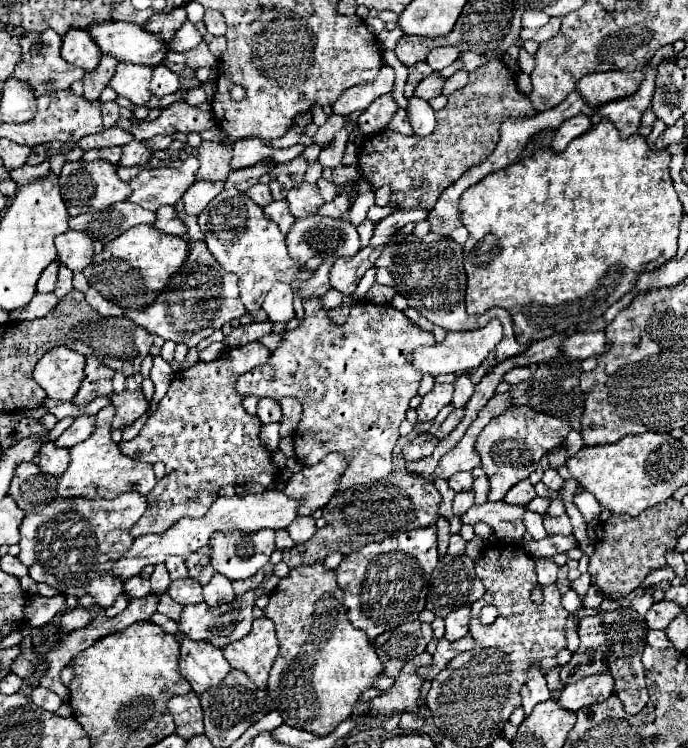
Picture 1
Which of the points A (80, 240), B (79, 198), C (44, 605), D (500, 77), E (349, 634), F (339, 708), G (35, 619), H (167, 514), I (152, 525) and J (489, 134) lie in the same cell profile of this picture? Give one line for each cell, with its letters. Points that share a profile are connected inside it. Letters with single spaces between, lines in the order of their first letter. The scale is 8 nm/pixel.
A
B
C G
D J
E F
H I

